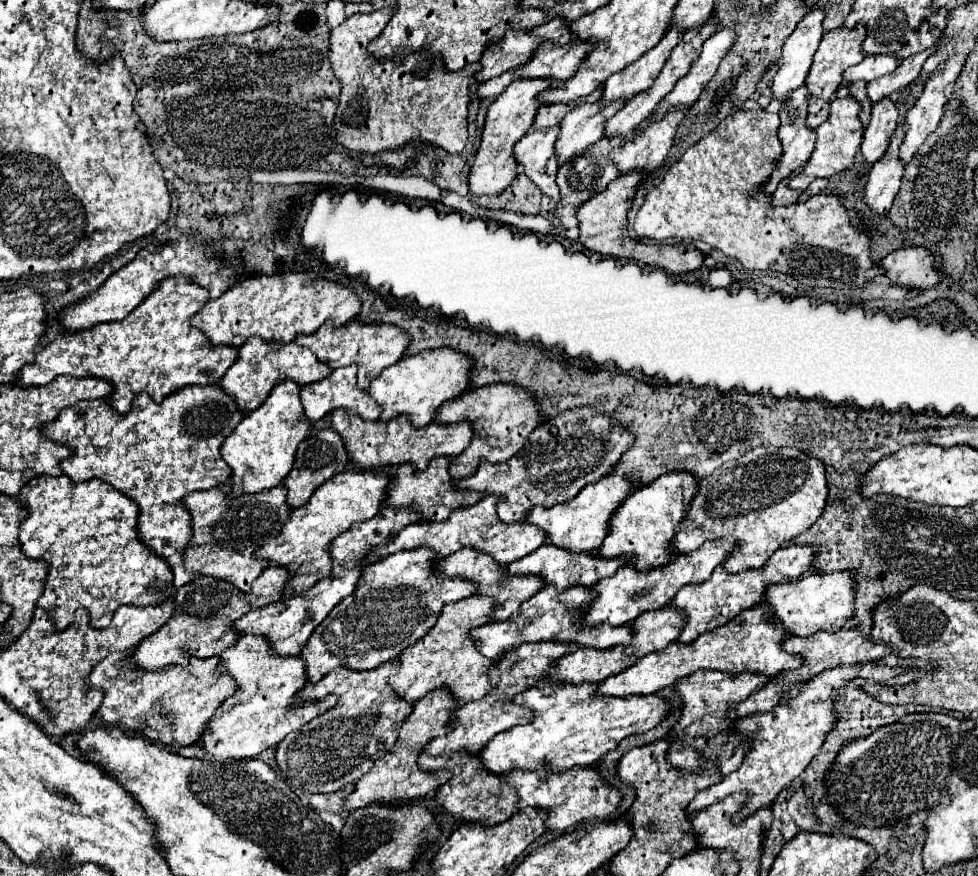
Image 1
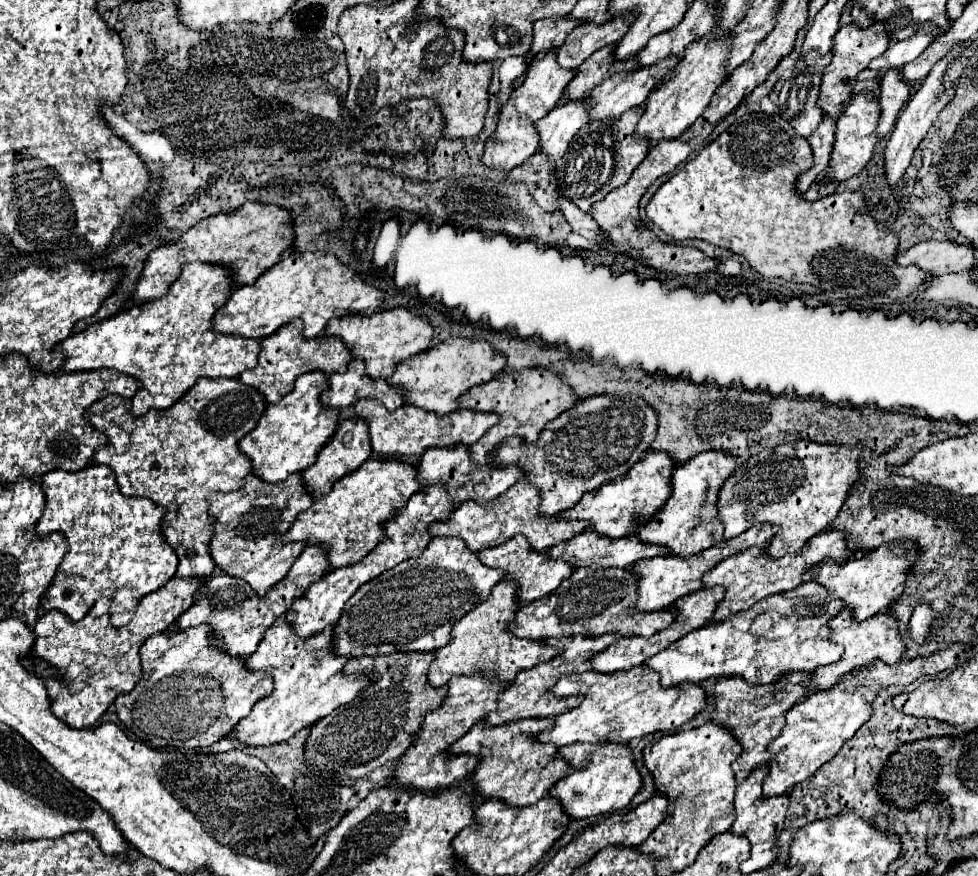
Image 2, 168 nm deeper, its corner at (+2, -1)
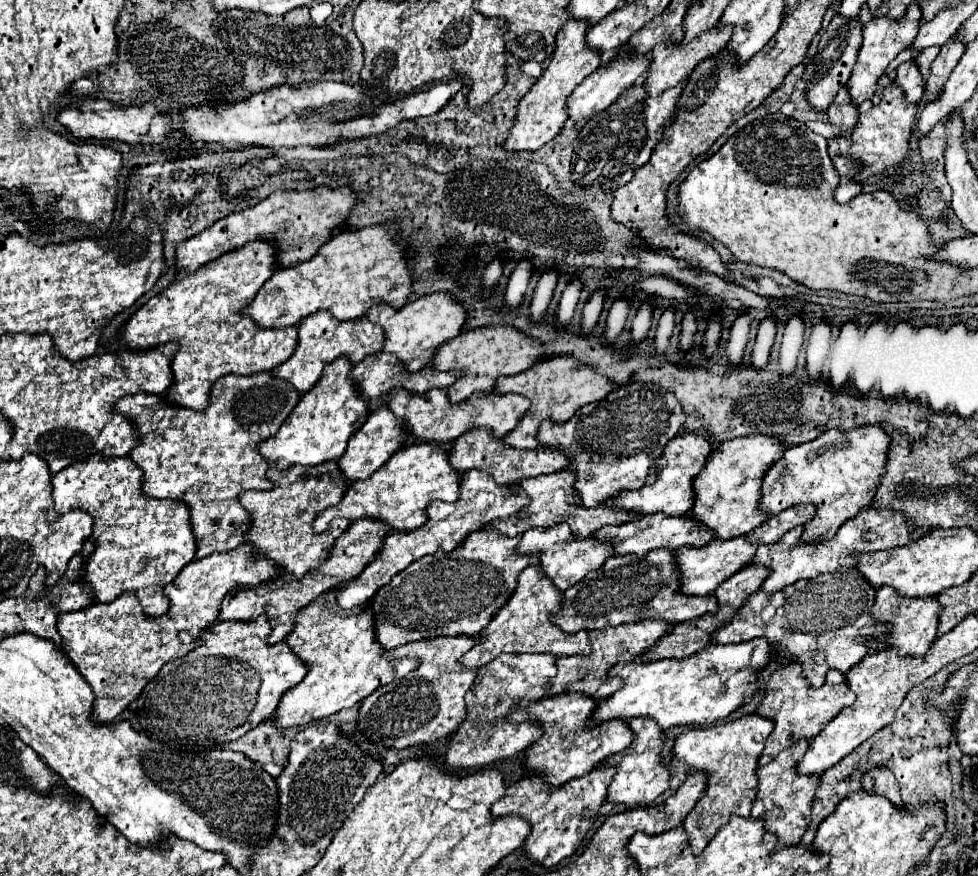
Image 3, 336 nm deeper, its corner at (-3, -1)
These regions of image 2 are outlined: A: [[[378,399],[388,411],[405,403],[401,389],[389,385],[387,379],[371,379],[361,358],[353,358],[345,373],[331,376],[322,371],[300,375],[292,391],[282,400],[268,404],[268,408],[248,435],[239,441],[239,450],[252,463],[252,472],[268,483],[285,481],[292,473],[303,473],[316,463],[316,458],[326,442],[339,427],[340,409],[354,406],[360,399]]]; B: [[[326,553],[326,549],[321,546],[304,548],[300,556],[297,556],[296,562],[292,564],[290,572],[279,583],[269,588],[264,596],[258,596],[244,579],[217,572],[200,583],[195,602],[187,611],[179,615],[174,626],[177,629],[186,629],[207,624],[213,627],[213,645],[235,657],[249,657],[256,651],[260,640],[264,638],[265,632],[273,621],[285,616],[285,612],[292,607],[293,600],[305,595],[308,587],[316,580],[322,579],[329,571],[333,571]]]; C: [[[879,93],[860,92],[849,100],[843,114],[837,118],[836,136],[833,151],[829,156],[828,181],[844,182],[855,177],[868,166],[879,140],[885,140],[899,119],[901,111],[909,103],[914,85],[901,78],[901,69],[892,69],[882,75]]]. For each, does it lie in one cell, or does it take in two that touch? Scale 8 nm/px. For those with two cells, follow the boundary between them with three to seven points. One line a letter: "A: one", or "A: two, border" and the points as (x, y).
A: two, border (329, 376), (328, 387), (320, 399), (325, 404), (340, 408)
B: one
C: two, border (878, 94), (877, 100), (880, 105), (880, 116), (876, 133), (879, 139)

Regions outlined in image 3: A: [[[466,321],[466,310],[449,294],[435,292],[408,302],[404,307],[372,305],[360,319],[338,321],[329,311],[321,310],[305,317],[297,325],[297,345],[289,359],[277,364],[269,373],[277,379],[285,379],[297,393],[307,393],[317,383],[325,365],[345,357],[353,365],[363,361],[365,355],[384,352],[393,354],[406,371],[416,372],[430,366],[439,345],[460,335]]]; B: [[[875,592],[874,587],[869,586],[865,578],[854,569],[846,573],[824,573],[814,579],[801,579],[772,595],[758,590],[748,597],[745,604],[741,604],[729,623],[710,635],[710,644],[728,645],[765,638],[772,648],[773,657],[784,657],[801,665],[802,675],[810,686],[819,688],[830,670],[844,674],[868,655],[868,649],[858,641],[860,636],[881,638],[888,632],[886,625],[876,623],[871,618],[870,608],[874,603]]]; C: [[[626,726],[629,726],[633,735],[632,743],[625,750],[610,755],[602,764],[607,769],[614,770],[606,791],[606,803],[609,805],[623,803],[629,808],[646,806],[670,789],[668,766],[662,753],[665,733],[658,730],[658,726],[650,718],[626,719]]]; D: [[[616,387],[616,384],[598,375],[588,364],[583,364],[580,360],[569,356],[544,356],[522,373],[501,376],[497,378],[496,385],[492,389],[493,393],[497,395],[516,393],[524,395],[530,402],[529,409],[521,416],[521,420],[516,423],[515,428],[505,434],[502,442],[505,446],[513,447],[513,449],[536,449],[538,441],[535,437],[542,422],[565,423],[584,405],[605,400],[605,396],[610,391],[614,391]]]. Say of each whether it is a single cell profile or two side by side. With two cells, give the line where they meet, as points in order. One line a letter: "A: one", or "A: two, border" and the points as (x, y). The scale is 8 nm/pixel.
A: two, border (363, 317), (376, 324), (383, 332), (384, 338), (380, 346), (381, 351)
B: one
C: one
D: one

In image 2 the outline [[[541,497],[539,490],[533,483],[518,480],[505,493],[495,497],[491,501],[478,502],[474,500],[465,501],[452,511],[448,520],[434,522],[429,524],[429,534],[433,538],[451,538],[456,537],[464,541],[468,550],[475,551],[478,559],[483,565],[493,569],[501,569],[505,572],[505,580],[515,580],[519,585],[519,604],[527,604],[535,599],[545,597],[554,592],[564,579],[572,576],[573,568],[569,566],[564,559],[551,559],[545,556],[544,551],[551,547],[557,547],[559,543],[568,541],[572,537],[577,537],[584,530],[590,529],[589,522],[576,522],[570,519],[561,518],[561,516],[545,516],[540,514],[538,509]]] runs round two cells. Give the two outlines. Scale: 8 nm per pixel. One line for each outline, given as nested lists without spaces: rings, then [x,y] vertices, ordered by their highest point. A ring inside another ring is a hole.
[[[518,480],[505,493],[491,501],[469,500],[459,504],[448,520],[429,524],[429,534],[432,534],[433,538],[460,538],[468,550],[475,552],[502,545],[515,535],[522,535],[529,541],[529,546],[532,546],[533,550],[544,552],[590,529],[589,522],[541,515],[538,509],[540,502],[541,497],[537,487],[525,480]]]
[[[515,535],[507,543],[478,551],[478,559],[483,565],[505,572],[505,580],[515,580],[519,585],[519,604],[527,604],[554,592],[564,579],[572,576],[573,568],[564,559],[551,559],[545,553],[535,551],[522,535]]]

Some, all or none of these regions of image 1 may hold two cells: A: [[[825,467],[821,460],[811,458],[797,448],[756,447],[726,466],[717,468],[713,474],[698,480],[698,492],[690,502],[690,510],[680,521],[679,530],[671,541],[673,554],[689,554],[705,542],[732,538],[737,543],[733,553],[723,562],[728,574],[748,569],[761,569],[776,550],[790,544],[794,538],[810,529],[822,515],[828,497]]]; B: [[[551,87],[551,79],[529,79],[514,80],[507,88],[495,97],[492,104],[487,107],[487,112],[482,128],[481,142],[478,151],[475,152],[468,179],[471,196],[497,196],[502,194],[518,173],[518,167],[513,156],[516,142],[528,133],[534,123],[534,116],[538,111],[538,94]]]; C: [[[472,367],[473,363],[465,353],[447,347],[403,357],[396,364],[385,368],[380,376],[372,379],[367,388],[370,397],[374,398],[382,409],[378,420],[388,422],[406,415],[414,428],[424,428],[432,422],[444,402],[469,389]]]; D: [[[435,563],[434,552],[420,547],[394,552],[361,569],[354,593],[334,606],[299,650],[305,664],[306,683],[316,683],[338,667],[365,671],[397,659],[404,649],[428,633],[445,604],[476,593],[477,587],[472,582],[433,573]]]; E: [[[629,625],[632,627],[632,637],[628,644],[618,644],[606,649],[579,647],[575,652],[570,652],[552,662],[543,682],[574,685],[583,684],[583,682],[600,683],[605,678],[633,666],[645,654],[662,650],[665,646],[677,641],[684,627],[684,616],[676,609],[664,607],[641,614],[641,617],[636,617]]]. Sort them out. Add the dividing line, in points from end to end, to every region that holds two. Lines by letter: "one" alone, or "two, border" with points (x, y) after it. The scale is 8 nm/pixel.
A: one
B: one
C: one
D: one
E: one

